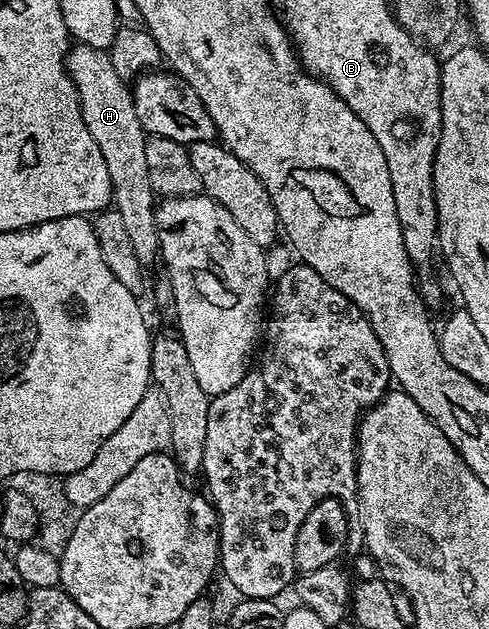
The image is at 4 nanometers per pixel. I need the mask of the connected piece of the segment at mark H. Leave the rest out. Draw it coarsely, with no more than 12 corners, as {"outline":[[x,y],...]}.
{"outline":[[111,52],[64,58],[113,208],[143,267],[159,258],[146,134]]}

